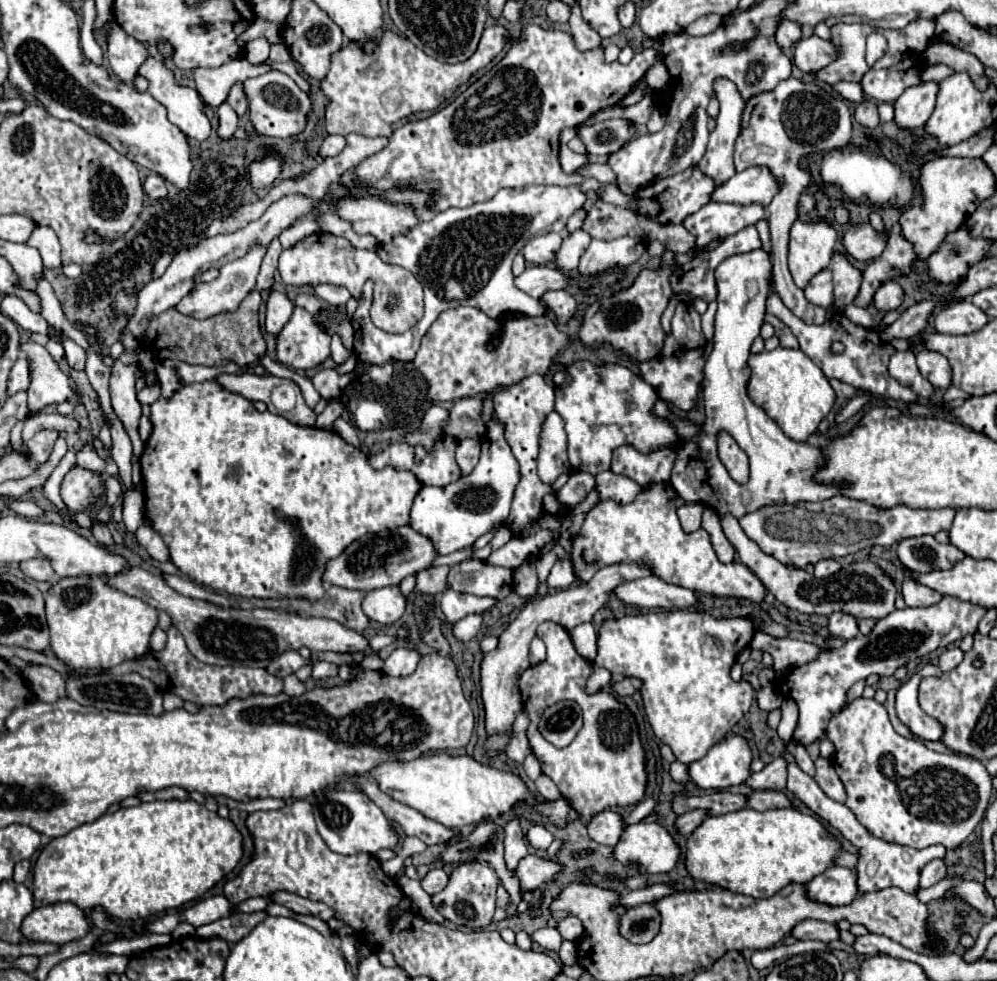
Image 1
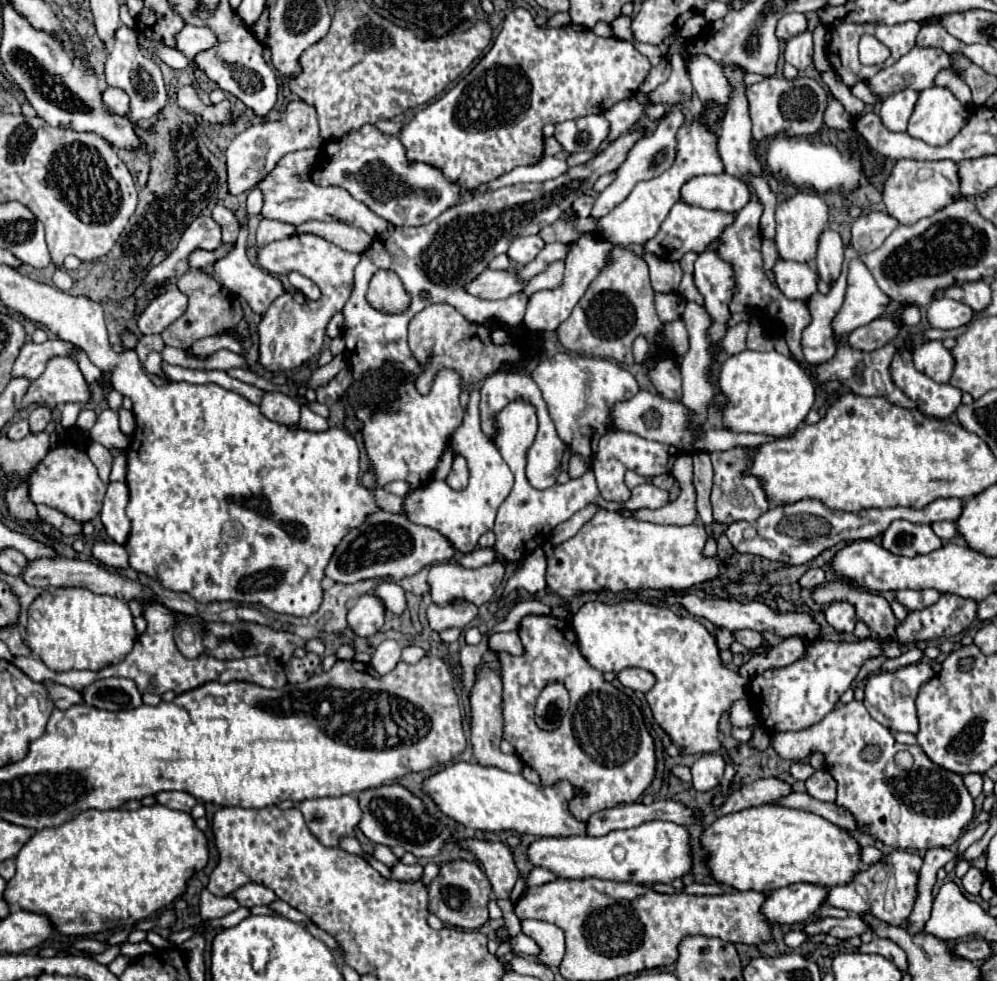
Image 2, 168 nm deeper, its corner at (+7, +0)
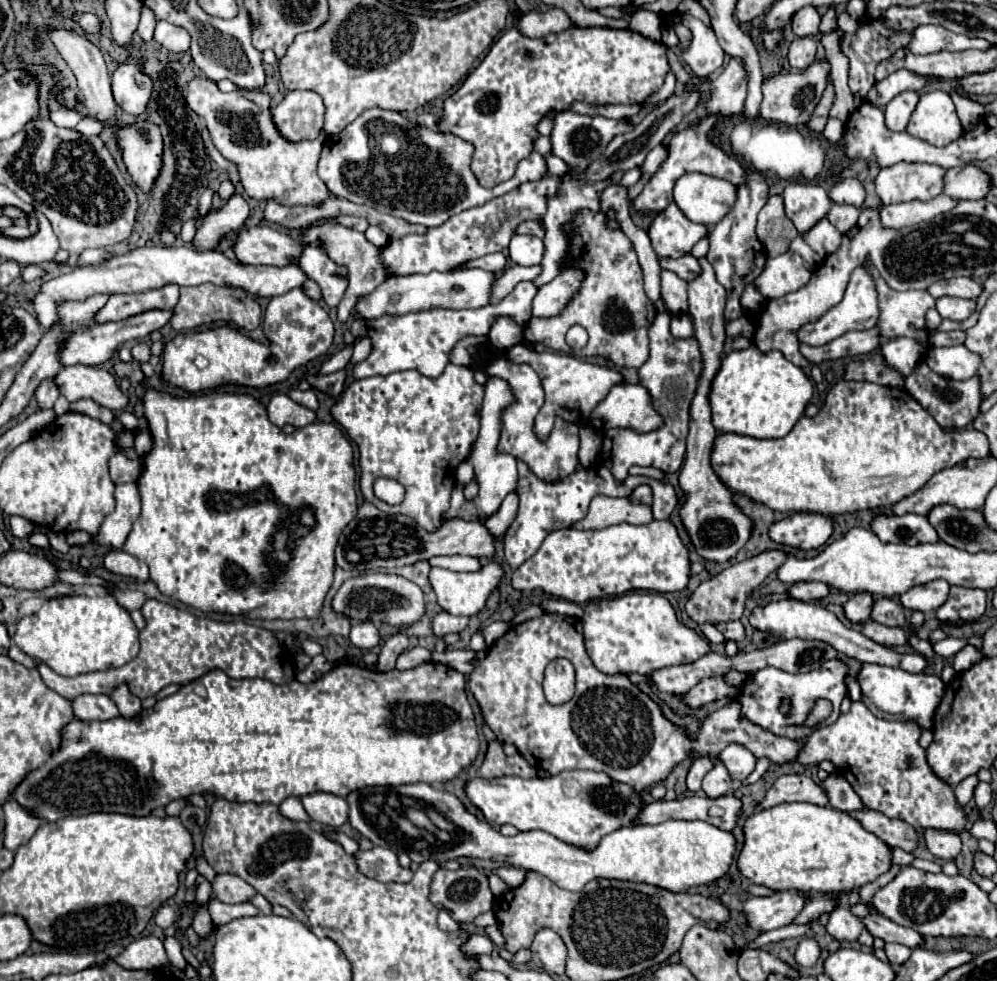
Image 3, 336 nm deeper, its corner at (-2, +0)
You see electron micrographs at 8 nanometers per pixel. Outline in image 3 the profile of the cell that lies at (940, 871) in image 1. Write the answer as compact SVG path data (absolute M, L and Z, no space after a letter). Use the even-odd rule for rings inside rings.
M923 831L923 837L935 857L955 859L961 851L961 839L959 835L953 835L953 831Z

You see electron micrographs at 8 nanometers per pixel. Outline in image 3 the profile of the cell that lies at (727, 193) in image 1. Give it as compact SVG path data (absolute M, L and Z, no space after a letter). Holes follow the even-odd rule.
M687 173L679 177L673 187L673 201L683 211L683 215L693 223L707 225L707 229L711 229L719 219L723 219L723 215L733 207L735 197L737 197L735 185L723 179L703 175L703 173Z

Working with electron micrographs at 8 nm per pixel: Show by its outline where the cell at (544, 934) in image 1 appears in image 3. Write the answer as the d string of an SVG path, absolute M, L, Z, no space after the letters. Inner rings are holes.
M471 933L465 943L461 943L461 951L469 953L469 955L481 955L481 953L491 953L493 951L493 943L487 935L481 933Z

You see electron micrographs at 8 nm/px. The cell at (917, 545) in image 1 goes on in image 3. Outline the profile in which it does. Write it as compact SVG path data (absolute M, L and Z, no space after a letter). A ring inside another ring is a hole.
M877 513L871 521L871 531L883 543L935 543L939 541L931 523L917 513L909 515L893 515L893 513Z

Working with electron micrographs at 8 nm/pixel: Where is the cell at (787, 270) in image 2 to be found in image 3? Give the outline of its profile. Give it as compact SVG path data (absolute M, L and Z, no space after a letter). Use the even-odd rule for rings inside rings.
M783 253L767 259L761 275L753 279L755 289L767 299L779 299L801 289L811 279L811 265L797 253Z

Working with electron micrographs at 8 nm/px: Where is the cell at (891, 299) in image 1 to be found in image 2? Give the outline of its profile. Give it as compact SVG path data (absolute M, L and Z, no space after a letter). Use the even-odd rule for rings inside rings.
M854 259L850 263L848 291L846 291L844 305L832 321L836 341L852 333L856 327L868 325L870 321L882 317L886 313L888 303L890 303L888 295L880 291L872 273L864 267L860 259Z

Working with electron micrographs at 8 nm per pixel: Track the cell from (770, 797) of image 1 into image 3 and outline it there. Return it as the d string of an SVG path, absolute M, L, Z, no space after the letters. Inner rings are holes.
M855 811L849 815L855 817L867 831L883 839L889 847L899 847L911 853L919 845L919 833L901 819L889 819L877 811Z

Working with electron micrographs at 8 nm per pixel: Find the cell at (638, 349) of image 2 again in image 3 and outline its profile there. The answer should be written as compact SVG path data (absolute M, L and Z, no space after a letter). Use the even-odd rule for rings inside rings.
M668 312L657 314L655 321L649 326L649 359L643 363L643 367L637 371L639 373L639 383L649 391L651 403L655 409L659 409L659 415L663 417L663 425L657 431L649 433L637 433L633 429L609 429L605 439L605 445L601 449L603 465L615 475L617 481L623 481L629 473L631 465L651 465L657 469L663 469L663 473L675 473L679 471L683 457L685 457L685 439L687 439L687 425L689 425L689 405L693 401L695 389L697 389L697 379L701 377L701 349L697 347L697 339L675 339L669 331L669 321L671 316Z

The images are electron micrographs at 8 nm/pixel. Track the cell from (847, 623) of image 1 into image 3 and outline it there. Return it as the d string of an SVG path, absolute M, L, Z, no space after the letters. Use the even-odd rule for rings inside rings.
M855 593L849 597L849 601L845 603L845 615L853 621L853 623L865 623L869 619L873 607L873 595L869 593Z

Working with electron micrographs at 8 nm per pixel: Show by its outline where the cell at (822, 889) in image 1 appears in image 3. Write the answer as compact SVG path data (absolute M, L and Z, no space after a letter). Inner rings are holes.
M779 891L771 897L749 897L743 903L747 925L755 931L771 931L793 923L793 917L803 909L805 895Z

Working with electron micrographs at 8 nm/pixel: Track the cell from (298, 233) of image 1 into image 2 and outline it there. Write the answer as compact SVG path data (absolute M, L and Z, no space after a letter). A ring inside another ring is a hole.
M308 221L296 227L298 233L312 233L318 237L324 237L326 241L332 241L334 245L342 247L344 251L352 251L352 253L364 253L370 243L372 237L368 233L364 233L358 227L352 227L348 223L324 223L324 221Z

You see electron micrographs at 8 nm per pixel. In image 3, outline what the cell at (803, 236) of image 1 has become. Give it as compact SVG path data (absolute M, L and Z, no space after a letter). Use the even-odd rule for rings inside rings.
M803 181L789 183L783 191L783 199L785 199L785 213L795 223L801 235L809 231L817 221L821 221L831 209L827 191L817 183L803 183Z

